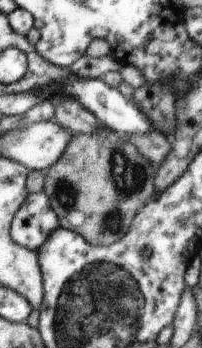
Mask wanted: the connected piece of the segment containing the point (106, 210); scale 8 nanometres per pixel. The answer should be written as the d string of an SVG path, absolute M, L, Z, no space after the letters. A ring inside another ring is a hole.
M102 126L101 131L94 133L91 135L90 133L76 133L72 134L70 137L70 142L68 142L68 147L65 148L63 155L60 160L58 160L54 165L52 165L47 172L45 172L44 176L46 178L46 182L43 184L42 194L46 196L48 205L52 208L52 211L56 214L57 220L59 221L59 226L63 227L63 221L67 219L66 214L70 212L70 210L80 210L82 214L84 214L82 222L82 226L78 226L78 228L72 228L72 226L68 226L68 229L71 229L75 234L82 236L84 241L90 245L110 245L122 238L124 234L128 231L129 225L131 221L135 219L138 211L142 210L144 204L148 202L152 198L152 194L154 192L154 175L155 170L153 169L152 164L147 160L146 157L143 156L142 153L139 152L138 149L135 148L130 142L122 137L118 136L113 131L108 130L108 128Z

